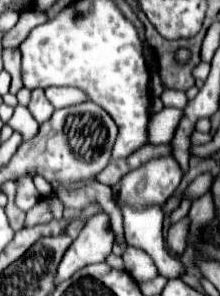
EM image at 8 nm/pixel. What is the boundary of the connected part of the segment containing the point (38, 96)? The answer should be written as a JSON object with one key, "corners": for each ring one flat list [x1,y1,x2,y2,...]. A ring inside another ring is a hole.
{"corners":[[33,90,33,92,31,92,29,110,31,110,33,118,41,124,41,122,45,122,45,120,51,118,51,114,53,114,55,108,49,104,49,100,47,100,45,94,43,94,43,90]]}

